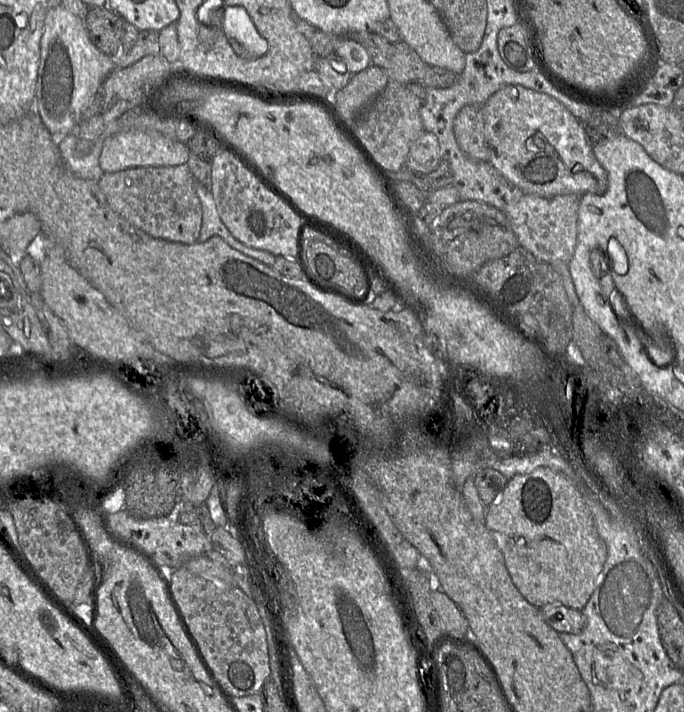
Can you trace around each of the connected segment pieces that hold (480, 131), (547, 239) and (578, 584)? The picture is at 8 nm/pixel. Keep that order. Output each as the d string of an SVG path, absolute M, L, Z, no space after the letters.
M464 106L455 117L453 130L460 149L469 158L489 161L482 106Z
M525 193L517 202L506 205L502 211L510 221L520 247L549 264L554 261L569 263L577 244L580 197L577 194L564 194L545 198Z
M539 467L530 474L516 475L498 500L487 507L486 527L504 557L513 584L521 595L537 608L560 602L582 611L595 591L607 559L607 546L599 536L593 516L581 491L563 474L547 467Z

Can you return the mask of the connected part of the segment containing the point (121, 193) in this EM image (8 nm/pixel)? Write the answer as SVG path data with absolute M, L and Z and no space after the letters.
M186 163L104 173L97 183L109 206L149 236L183 244L198 241L202 225L202 206L194 189L194 177Z

